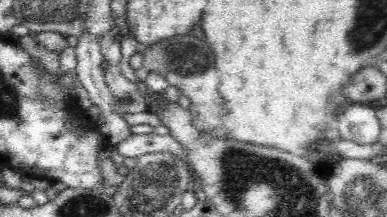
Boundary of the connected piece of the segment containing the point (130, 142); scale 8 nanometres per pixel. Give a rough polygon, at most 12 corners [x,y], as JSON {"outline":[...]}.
{"outline":[[129,134],[118,145],[123,157],[171,153],[186,158],[168,135]]}

